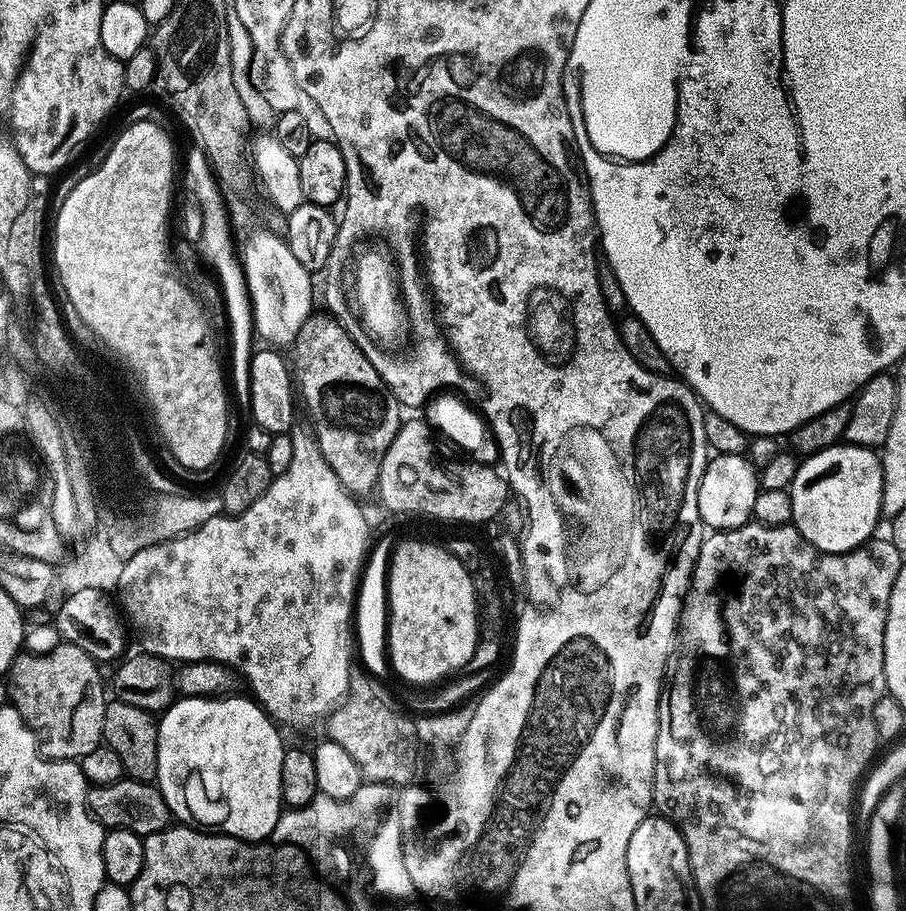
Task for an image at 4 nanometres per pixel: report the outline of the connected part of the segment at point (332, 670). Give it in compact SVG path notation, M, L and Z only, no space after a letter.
M309 432L291 433L294 442L294 458L286 474L275 477L272 484L264 491L264 496L239 514L221 514L210 518L200 528L174 537L172 540L152 544L140 549L133 557L123 561L119 572L120 600L140 635L140 644L149 656L159 656L165 662L195 662L206 660L213 664L222 664L233 673L241 672L253 688L254 699L277 725L288 728L312 728L316 723L327 721L328 717L347 700L348 683L354 671L354 609L356 607L357 587L361 581L366 557L370 552L368 544L368 520L359 508L351 492L347 492L338 482L338 474L330 470L326 458L322 458L322 450L315 437Z

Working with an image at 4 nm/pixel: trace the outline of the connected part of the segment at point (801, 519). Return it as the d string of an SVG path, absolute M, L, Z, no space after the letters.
M841 442L833 448L805 455L800 469L794 474L790 489L793 514L791 523L820 552L853 552L861 544L873 539L876 523L882 520L884 494L884 466L873 449Z

